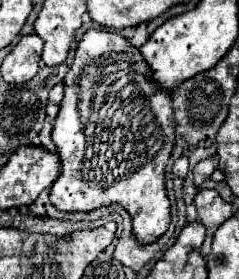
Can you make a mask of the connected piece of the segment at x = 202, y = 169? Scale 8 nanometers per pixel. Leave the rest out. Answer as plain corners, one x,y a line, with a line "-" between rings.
216,156
200,160
196,164
196,168
194,168
194,182
196,182
196,186
200,186
206,178
210,178
210,174
216,170
216,166
218,166
218,158

